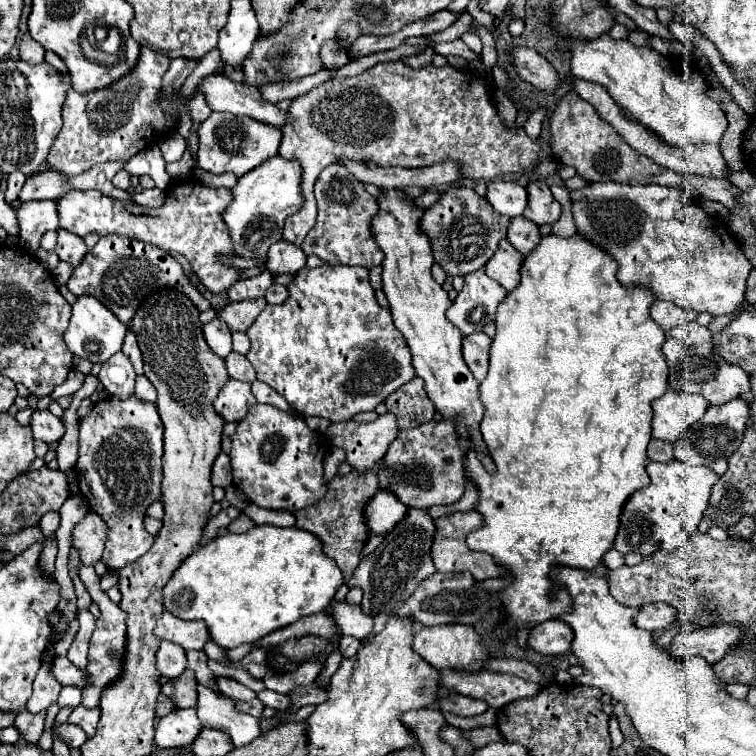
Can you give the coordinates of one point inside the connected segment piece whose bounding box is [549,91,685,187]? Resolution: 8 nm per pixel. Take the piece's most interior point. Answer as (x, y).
(579, 137)

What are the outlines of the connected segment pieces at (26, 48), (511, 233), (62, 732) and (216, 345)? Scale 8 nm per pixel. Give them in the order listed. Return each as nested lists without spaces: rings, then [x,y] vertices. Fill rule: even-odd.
[[[25,33],[21,37],[21,59],[23,61],[35,61],[35,63],[43,63],[43,55],[45,55],[45,49],[39,47],[39,43],[35,43],[35,39],[29,37],[29,33]]]
[[[515,217],[507,231],[507,239],[519,253],[529,255],[539,245],[541,233],[539,233],[539,227],[535,223],[531,223],[529,219]]]
[[[73,723],[53,725],[51,733],[53,733],[53,737],[59,737],[61,741],[65,741],[71,749],[79,749],[87,741],[85,731],[81,727],[77,727],[77,725],[73,725]]]
[[[219,319],[205,323],[203,333],[205,333],[205,341],[211,347],[211,351],[215,351],[215,355],[219,355],[221,359],[225,359],[233,351],[231,349],[231,331],[227,331],[227,327],[223,327],[223,323],[219,323]]]

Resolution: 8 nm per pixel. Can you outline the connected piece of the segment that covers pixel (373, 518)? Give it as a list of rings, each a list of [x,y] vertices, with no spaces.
[[[379,491],[365,505],[365,525],[369,529],[369,537],[387,535],[393,527],[407,515],[407,507],[395,499],[395,495],[387,495],[387,491]]]

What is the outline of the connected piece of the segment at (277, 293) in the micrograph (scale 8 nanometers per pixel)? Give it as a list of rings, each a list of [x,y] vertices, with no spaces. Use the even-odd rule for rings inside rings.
[[[273,283],[273,285],[267,289],[267,293],[265,293],[265,301],[267,301],[269,305],[281,305],[281,303],[285,303],[287,297],[289,297],[287,287],[285,287],[285,285],[279,285],[279,283]]]

